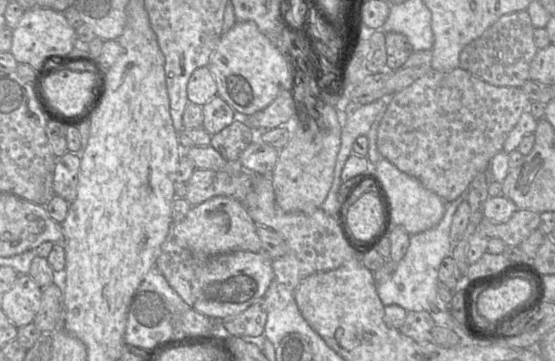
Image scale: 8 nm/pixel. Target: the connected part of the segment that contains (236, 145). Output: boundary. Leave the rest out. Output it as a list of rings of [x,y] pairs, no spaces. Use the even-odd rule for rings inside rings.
[[[235,112],[235,120],[211,136],[211,146],[229,162],[238,162],[241,153],[256,139],[257,132],[245,123],[246,117]]]

